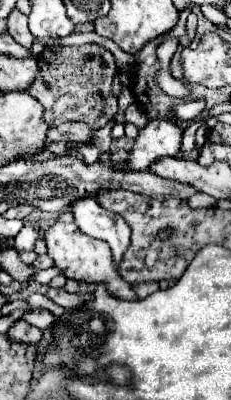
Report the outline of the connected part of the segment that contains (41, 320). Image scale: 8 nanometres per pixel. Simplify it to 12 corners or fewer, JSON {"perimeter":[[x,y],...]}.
{"perimeter":[[47,310],[25,312],[22,320],[44,331],[54,325]]}

